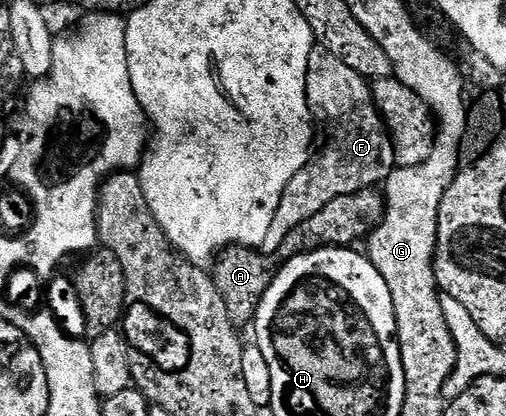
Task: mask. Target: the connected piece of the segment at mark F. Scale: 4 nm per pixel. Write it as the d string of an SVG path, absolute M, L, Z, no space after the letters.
M319 45L313 46L310 53L306 97L309 116L324 126L328 144L317 159L316 156L309 158L306 166L294 173L294 181L286 187L286 193L278 203L278 213L274 213L274 221L270 221L270 229L264 238L262 250L269 257L283 248L286 237L290 237L302 221L326 209L330 201L367 187L379 188L397 166L396 148L392 146L392 137L378 106L373 84L354 73L354 69L342 65L334 53Z

